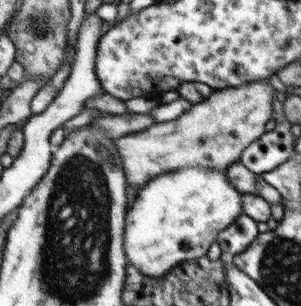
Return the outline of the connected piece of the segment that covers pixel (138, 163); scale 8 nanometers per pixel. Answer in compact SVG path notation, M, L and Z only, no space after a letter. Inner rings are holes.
M268 79L255 80L237 87L223 87L213 90L211 96L199 103L191 105L191 109L183 113L178 119L170 122L156 123L142 132L131 133L114 142L120 155L123 174L127 178L126 184L141 190L148 182L159 174L171 171L201 166L230 171L231 167L240 161L243 152L255 140L266 134L267 123L273 117L273 98L276 90Z

